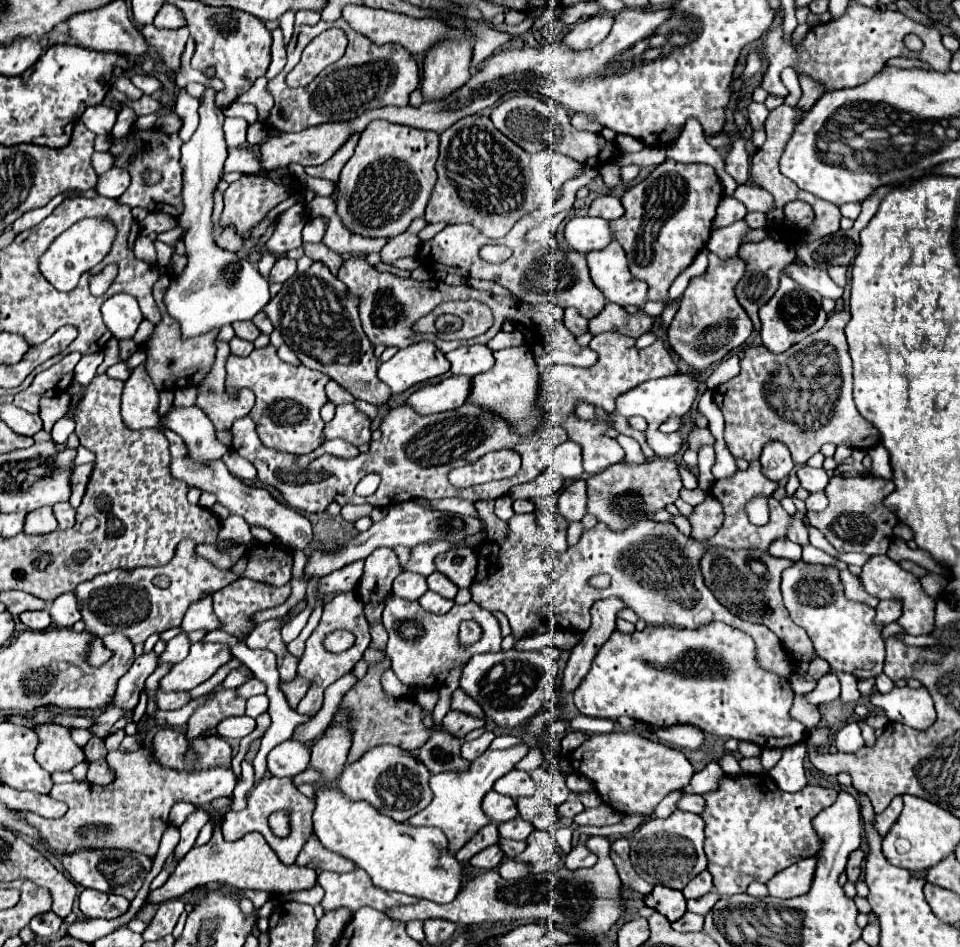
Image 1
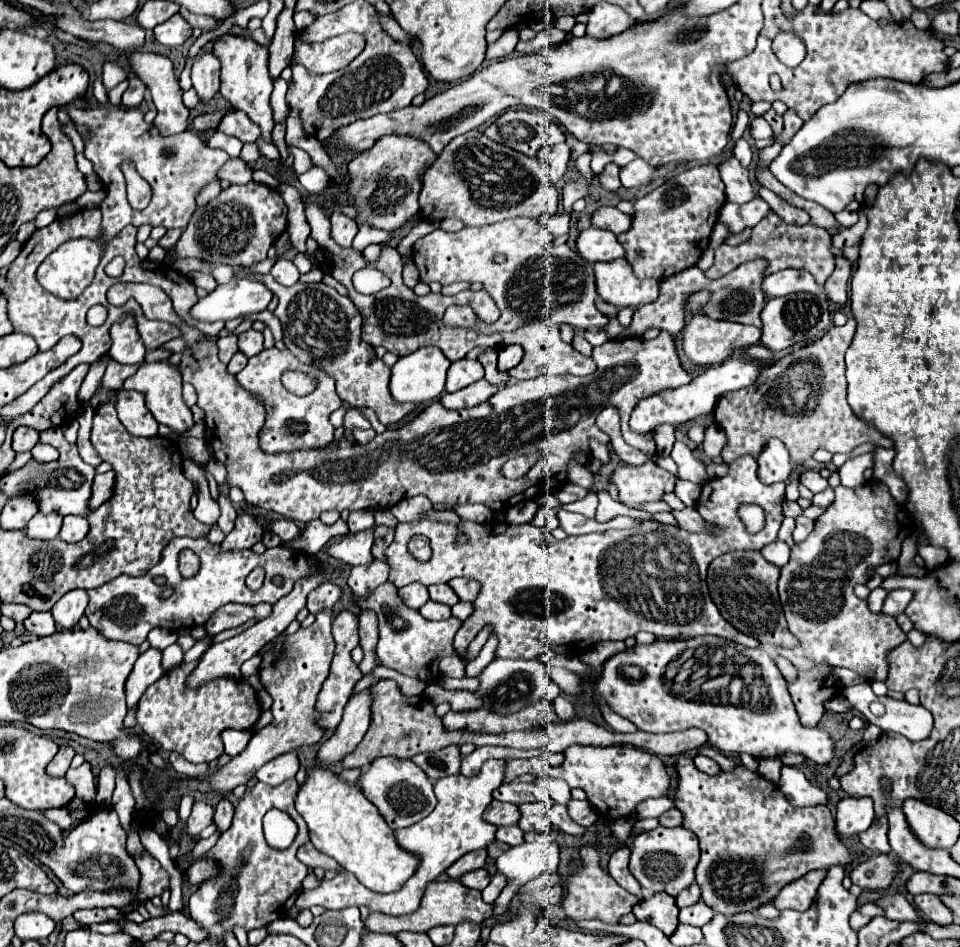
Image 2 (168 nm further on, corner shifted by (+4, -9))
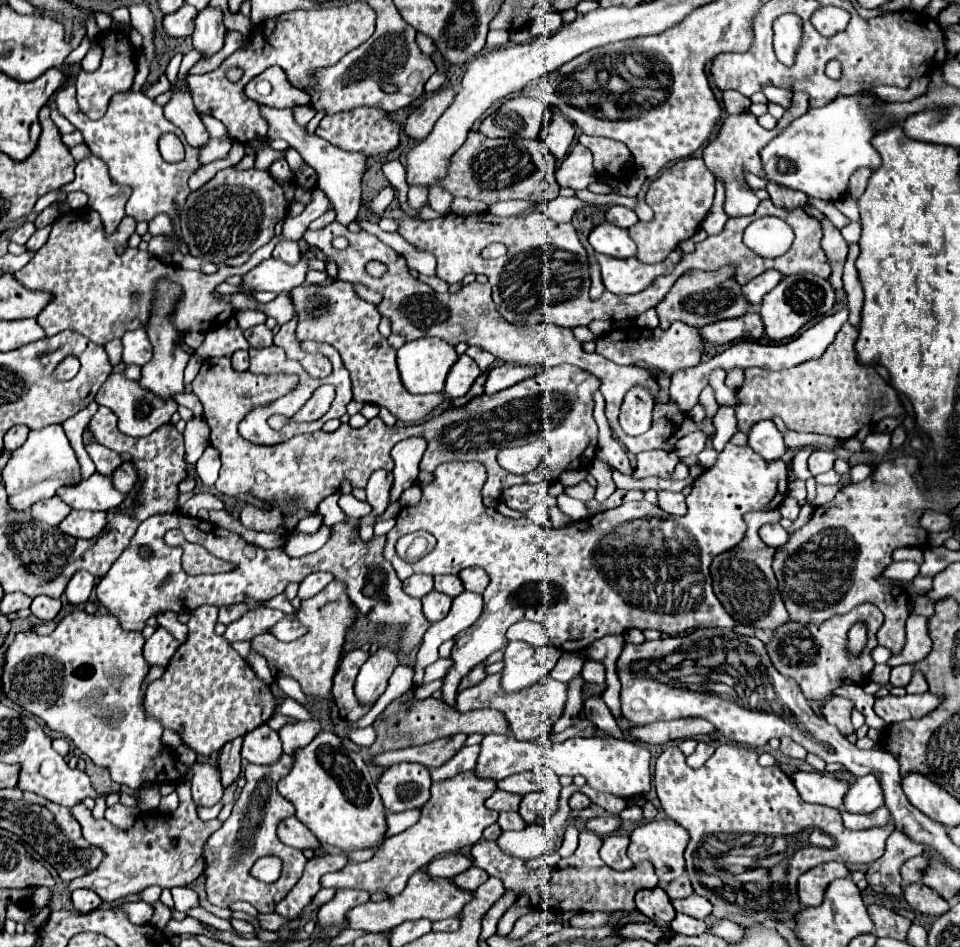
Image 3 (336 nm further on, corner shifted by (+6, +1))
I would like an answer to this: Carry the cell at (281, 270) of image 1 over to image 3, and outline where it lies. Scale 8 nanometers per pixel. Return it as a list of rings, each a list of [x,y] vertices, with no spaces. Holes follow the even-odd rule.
[[[282,240],[282,242],[276,244],[272,256],[278,258],[278,260],[282,260],[282,262],[286,262],[286,264],[290,264],[290,266],[294,266],[294,264],[298,264],[298,260],[300,260],[302,254],[300,254],[296,242],[292,242],[292,240]]]

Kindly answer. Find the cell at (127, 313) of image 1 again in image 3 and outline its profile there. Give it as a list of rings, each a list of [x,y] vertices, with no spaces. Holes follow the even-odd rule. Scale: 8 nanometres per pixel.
[[[130,330],[122,336],[124,352],[122,362],[124,364],[138,364],[144,366],[152,358],[152,344],[148,340],[148,334],[144,330]]]

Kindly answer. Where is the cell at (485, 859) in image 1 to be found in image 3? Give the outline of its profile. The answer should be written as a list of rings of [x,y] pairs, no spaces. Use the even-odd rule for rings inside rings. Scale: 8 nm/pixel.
[[[470,866],[468,870],[464,870],[462,874],[458,874],[458,878],[454,878],[454,884],[464,888],[464,890],[476,890],[480,884],[484,884],[488,880],[488,874],[478,868],[478,866]]]

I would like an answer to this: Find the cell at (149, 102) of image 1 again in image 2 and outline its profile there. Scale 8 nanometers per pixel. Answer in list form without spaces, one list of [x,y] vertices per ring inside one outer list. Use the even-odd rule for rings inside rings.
[[[108,60],[108,62],[104,64],[102,80],[104,80],[104,87],[107,91],[111,90],[125,79],[127,79],[127,72],[124,66],[120,66],[120,64],[114,62],[114,60]]]

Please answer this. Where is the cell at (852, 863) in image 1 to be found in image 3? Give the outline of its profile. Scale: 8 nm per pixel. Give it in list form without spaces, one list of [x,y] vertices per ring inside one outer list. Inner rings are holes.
[[[894,830],[886,840],[886,850],[874,864],[866,870],[866,880],[874,892],[886,892],[900,896],[900,866],[912,856],[920,856],[924,846],[912,844],[900,830]]]

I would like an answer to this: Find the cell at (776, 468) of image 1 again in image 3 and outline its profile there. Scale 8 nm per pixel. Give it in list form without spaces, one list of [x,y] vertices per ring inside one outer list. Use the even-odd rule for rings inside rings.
[[[762,420],[750,430],[748,446],[754,452],[758,452],[766,462],[778,460],[786,452],[784,436],[782,436],[782,432],[778,432],[778,428],[772,420]]]

